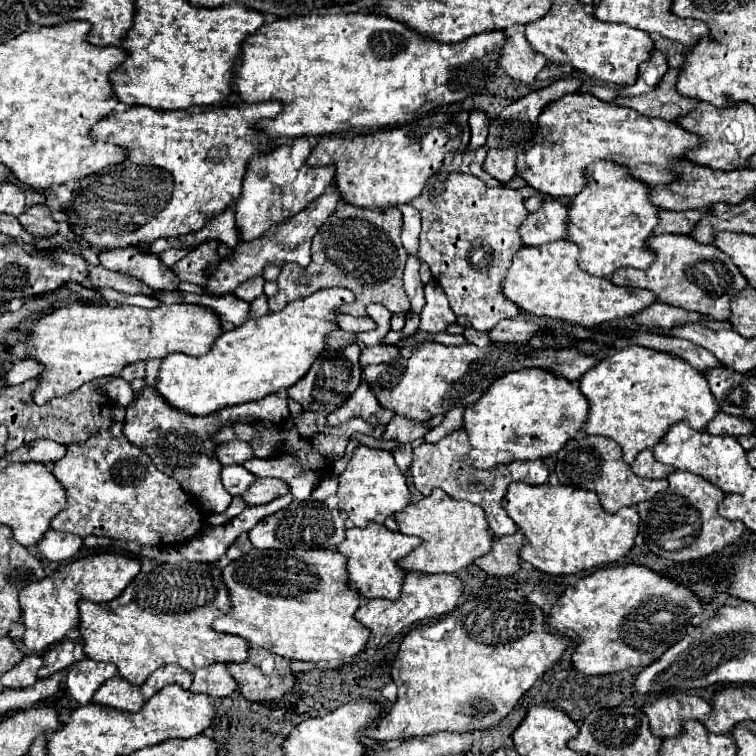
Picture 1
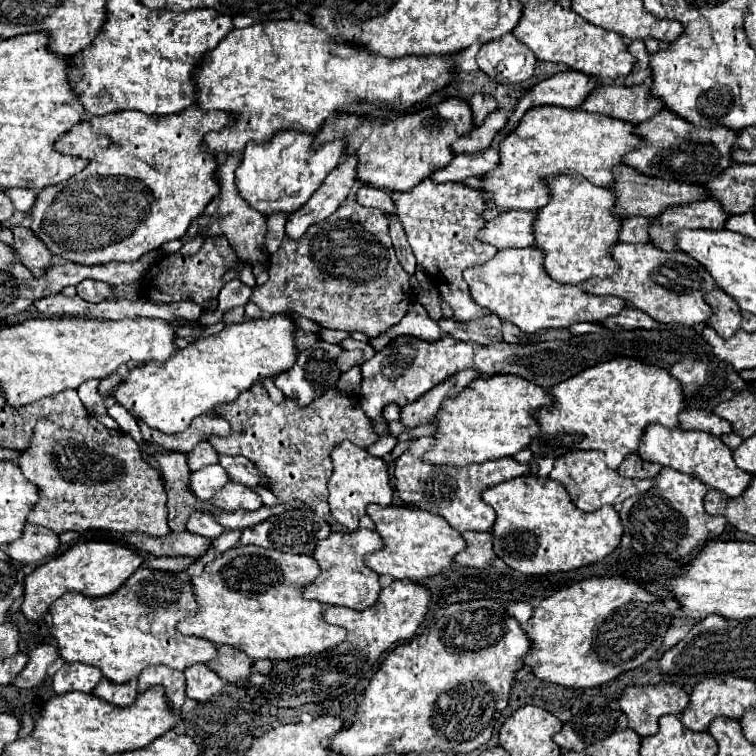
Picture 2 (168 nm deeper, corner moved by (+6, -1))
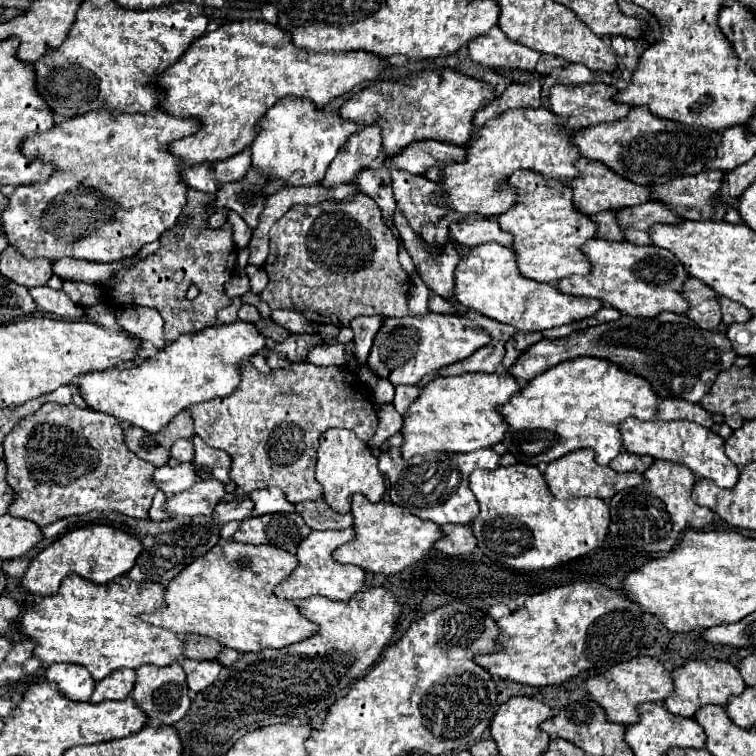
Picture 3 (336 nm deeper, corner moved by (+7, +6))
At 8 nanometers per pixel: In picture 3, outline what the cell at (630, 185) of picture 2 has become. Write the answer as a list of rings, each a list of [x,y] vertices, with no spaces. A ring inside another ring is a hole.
[[[578,160],[574,164],[578,168],[578,176],[574,180],[568,180],[566,184],[572,188],[574,196],[574,208],[582,214],[598,214],[602,210],[620,210],[626,206],[636,206],[636,204],[644,204],[650,200],[650,190],[646,186],[638,186],[638,184],[630,184],[628,180],[616,176],[614,172],[608,172],[608,168],[604,168],[604,164],[596,164],[596,160]]]

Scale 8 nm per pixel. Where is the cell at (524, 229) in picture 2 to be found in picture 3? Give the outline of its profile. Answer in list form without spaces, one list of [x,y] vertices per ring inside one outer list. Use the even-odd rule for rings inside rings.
[[[466,216],[448,228],[448,240],[456,246],[480,246],[486,242],[496,242],[502,246],[508,246],[512,238],[508,232],[500,232],[500,226],[496,224],[496,218],[492,220],[480,220],[480,216]]]

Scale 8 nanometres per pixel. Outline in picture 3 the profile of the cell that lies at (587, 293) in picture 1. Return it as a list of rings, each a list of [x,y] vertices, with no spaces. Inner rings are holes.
[[[480,244],[472,248],[454,270],[454,298],[486,318],[514,326],[520,332],[540,332],[564,324],[572,324],[592,316],[602,304],[588,298],[564,296],[556,292],[552,284],[540,284],[534,280],[524,280],[516,272],[516,258],[508,246],[500,244]]]

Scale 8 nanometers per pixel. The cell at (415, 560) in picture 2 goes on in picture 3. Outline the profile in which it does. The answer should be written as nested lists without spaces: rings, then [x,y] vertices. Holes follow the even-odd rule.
[[[360,494],[352,496],[350,514],[354,516],[352,528],[356,536],[354,540],[336,548],[332,558],[338,564],[354,564],[376,574],[398,574],[406,570],[408,566],[424,558],[432,550],[434,542],[442,536],[436,524],[428,520],[420,520],[412,516],[410,512],[404,512],[404,508],[392,506],[390,502],[372,504],[366,500],[366,496],[360,496]]]

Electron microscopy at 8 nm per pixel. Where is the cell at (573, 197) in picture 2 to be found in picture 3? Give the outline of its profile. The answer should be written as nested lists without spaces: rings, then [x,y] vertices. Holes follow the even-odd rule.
[[[516,170],[508,178],[508,186],[516,190],[516,202],[510,210],[498,216],[498,224],[504,232],[514,236],[512,252],[516,254],[516,268],[524,278],[554,284],[560,278],[574,274],[588,274],[590,266],[580,252],[580,246],[596,236],[596,224],[574,210],[572,190],[564,184],[554,192],[546,186],[546,180],[536,172]]]

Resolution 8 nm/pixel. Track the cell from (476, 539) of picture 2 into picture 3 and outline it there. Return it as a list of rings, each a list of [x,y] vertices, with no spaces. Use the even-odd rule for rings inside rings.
[[[444,524],[440,526],[444,536],[434,544],[436,550],[448,554],[448,556],[460,556],[470,554],[476,548],[476,538],[472,536],[472,530],[468,526],[460,524]]]

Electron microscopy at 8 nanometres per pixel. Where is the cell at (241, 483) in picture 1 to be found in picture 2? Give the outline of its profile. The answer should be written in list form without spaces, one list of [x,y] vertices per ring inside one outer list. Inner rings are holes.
[[[209,465],[203,467],[201,471],[195,471],[189,477],[189,485],[193,487],[193,493],[199,499],[211,499],[217,491],[221,491],[221,487],[225,487],[225,483],[229,483],[229,475],[221,465]]]

